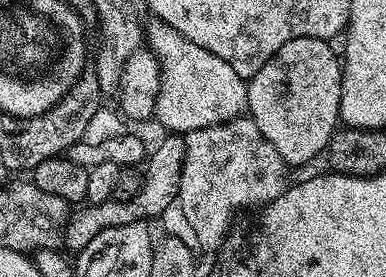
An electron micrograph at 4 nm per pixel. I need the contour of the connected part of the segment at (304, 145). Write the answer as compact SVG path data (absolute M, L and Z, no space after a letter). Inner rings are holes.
M298 37L286 41L254 77L247 80L248 106L247 114L262 129L262 137L282 153L282 157L290 165L308 163L315 155L323 156L328 150L330 137L338 129L340 123L340 102L342 101L342 59L330 49L327 41Z

